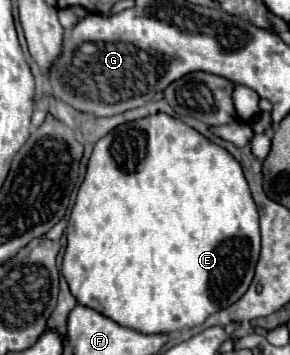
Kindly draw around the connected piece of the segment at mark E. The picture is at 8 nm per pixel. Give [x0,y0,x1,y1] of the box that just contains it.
[61,113,261,335]

